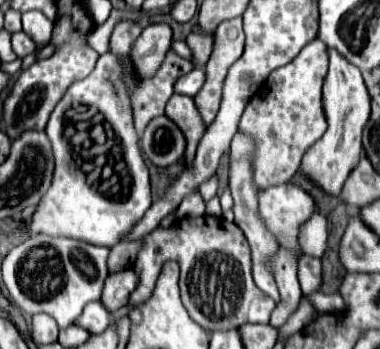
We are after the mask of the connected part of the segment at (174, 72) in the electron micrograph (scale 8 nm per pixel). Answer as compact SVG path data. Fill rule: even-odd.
M173 49L167 53L161 69L155 73L151 79L137 79L131 89L131 105L133 105L133 115L135 115L135 127L137 133L141 135L147 123L153 117L159 117L165 113L165 103L173 95L173 85L175 81L189 73L193 65L179 57Z

